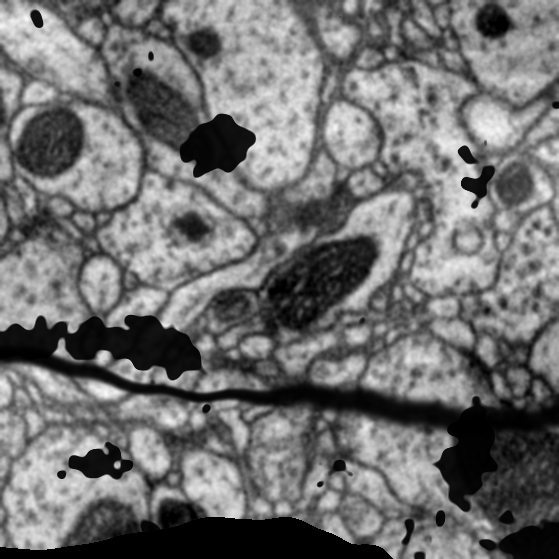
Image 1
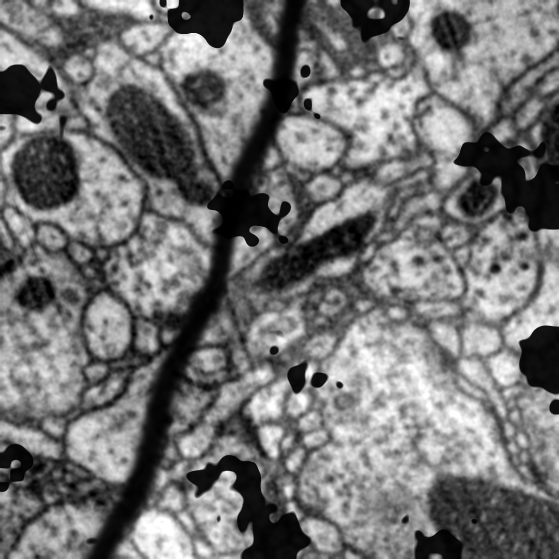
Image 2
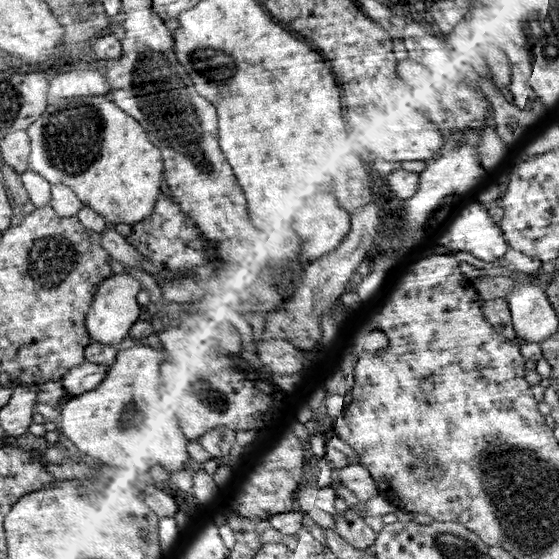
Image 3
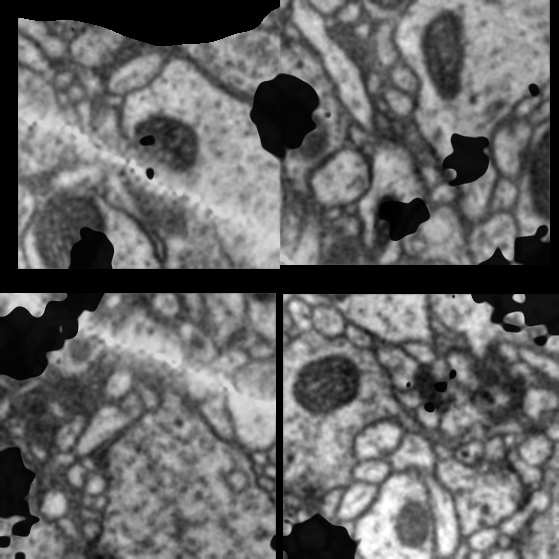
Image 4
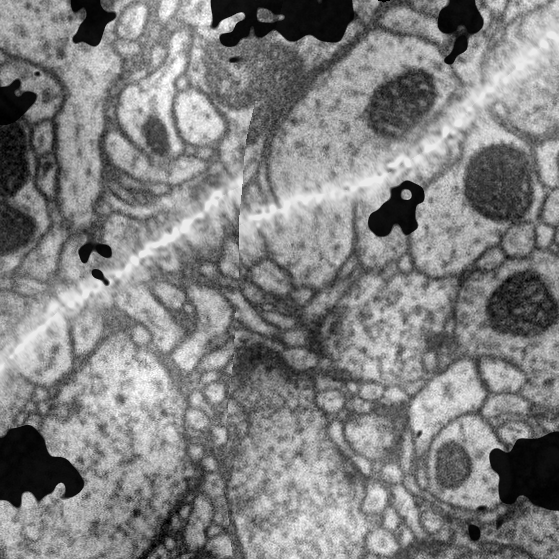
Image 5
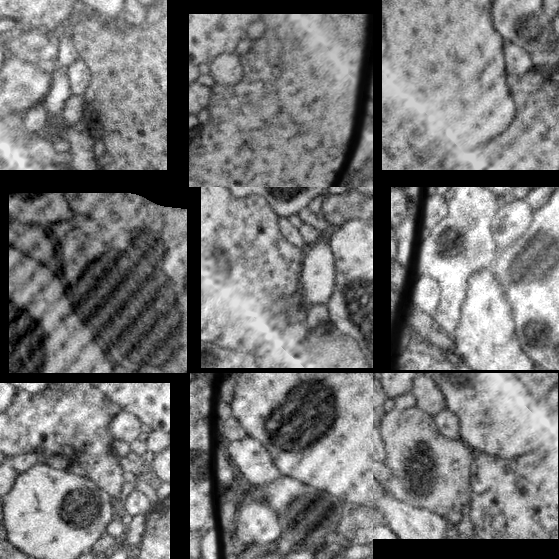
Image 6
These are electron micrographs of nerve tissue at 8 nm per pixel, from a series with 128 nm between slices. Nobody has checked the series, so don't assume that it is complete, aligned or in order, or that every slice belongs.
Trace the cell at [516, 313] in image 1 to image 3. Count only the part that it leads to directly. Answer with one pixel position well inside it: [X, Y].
[534, 212]

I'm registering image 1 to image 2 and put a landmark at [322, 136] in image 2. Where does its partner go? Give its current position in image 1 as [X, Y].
[371, 123]

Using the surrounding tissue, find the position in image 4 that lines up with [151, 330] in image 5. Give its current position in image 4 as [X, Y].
[142, 409]

